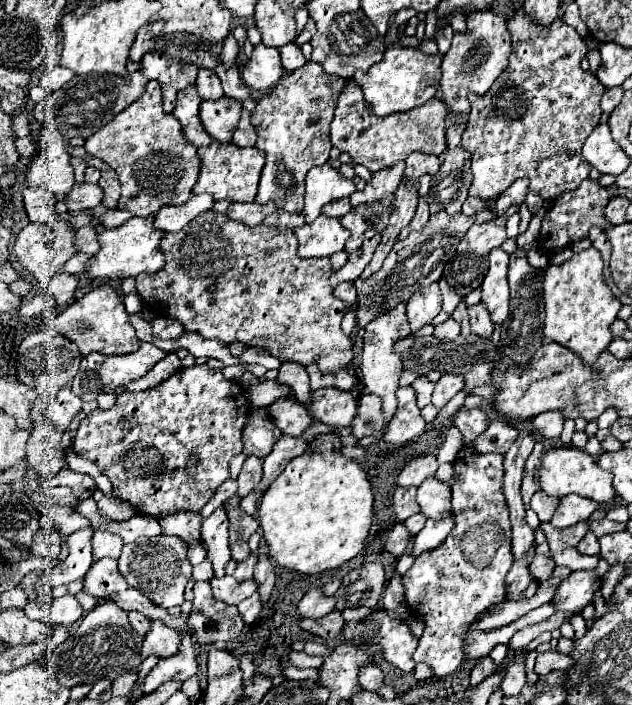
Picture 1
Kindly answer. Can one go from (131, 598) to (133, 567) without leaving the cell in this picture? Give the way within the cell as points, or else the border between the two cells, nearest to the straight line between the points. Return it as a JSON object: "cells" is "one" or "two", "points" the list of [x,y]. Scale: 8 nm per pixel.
{"cells":"two","points":[[118,560],[120,573],[124,576],[126,583],[130,587],[141,591],[142,595],[150,599],[154,605],[167,610]]}

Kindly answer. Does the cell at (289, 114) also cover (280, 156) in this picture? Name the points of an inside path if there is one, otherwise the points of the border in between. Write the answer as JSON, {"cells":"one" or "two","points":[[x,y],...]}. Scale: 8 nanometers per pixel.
{"cells":"one","points":[[282,136]]}

